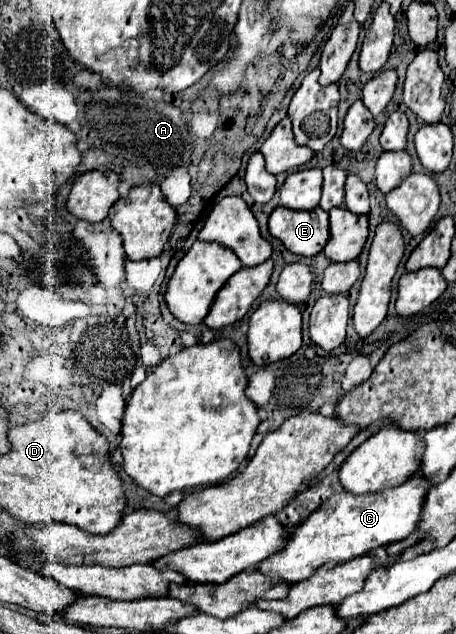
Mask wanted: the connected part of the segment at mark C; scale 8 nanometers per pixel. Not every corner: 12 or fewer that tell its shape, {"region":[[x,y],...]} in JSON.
{"region":[[429,487],[335,493],[257,565],[299,583],[415,531]]}

